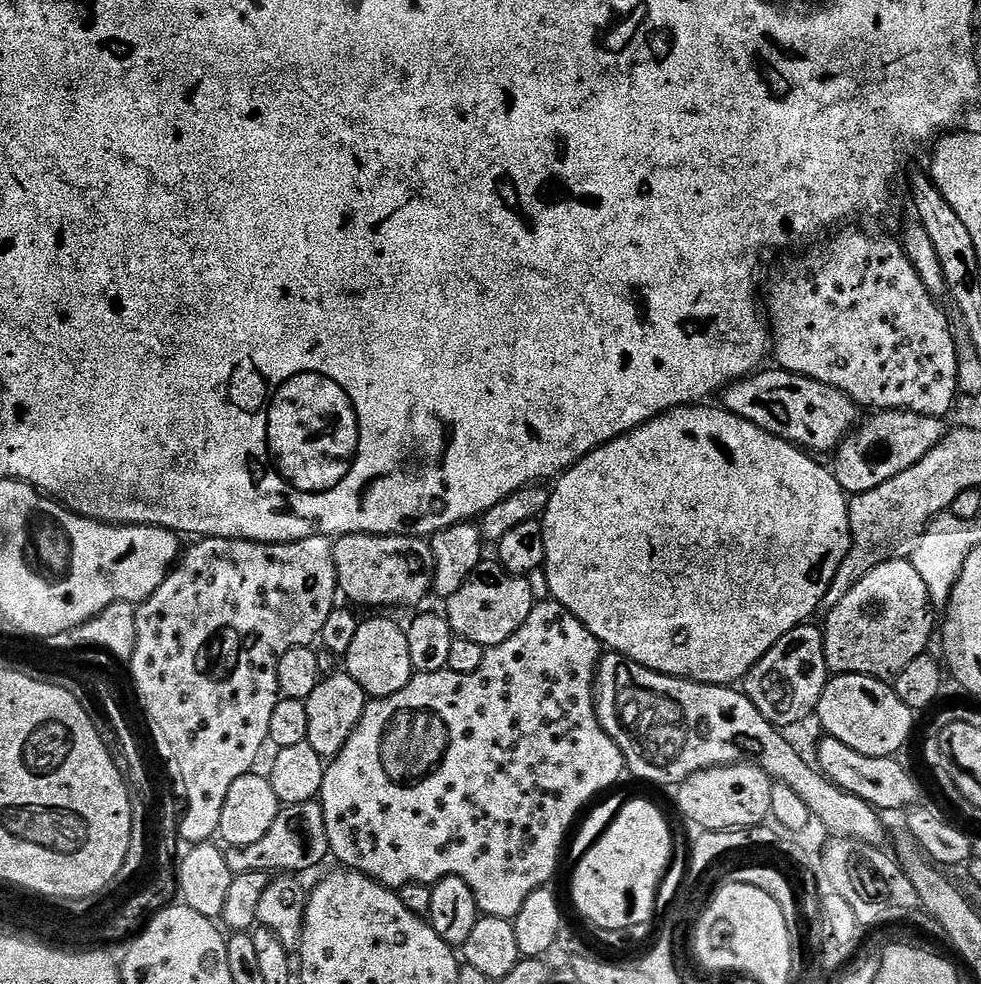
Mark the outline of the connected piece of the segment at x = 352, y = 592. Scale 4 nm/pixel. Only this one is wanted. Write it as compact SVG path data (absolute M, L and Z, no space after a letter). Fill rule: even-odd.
M353 532L350 536L341 536L332 545L336 583L339 591L353 605L365 604L372 610L396 608L399 604L416 604L424 595L432 592L432 579L436 573L436 563L431 543L418 536L369 536L366 532Z

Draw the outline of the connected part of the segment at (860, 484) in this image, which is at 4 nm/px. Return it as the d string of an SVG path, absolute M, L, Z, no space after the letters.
M880 410L869 416L872 417L865 424L863 421L848 433L834 453L836 481L849 497L874 490L882 486L882 482L890 482L890 478L902 474L902 470L910 470L914 462L926 458L926 454L942 442L946 431L945 421L938 416L919 416L916 412L903 410Z

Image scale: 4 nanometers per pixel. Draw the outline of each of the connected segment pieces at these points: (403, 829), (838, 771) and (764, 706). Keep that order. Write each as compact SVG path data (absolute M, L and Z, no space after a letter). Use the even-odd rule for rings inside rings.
M549 598L533 603L530 618L526 618L526 622L522 622L522 626L518 626L518 630L514 634L510 634L510 638L506 638L506 642L485 651L482 666L478 666L478 670L474 670L470 674L458 674L447 670L435 672L434 674L417 672L413 675L409 684L402 686L402 690L398 690L398 694L369 699L354 734L350 734L346 746L342 746L339 754L331 757L330 763L324 770L324 781L318 799L322 810L326 814L326 834L328 835L328 846L331 855L333 857L337 856L344 863L341 865L345 869L366 874L371 880L377 880L379 884L385 884L387 888L393 890L405 888L407 884L427 884L431 886L447 876L457 876L462 878L462 882L466 882L466 886L470 886L470 890L474 890L474 898L478 902L483 915L515 921L518 910L522 910L523 904L526 903L526 898L530 898L530 894L534 894L534 890L553 883L551 881L552 875L555 874L556 867L560 864L560 851L564 848L564 835L567 834L568 827L575 822L576 815L583 810L584 804L590 803L599 792L606 791L620 775L625 775L626 772L622 750L618 750L614 738L610 738L610 734L606 734L606 730L600 724L600 719L596 713L596 669L600 667L601 655L602 645L599 640L594 638L594 634L590 634L590 630L586 630L586 626L582 626L582 622L578 622L578 618L574 618L574 614L570 614L570 610L563 608L557 600Z
M825 735L823 739L824 741L816 748L815 763L843 792L862 798L884 814L889 814L888 812L894 811L895 808L911 809L919 801L916 799L920 796L920 788L916 785L915 778L899 764L899 759L890 756L874 758L858 754L858 750L850 750L846 742L838 742L838 738L830 735Z
M815 623L799 624L786 634L770 651L752 667L742 681L745 696L758 706L762 718L775 724L781 730L788 730L791 724L800 724L815 713L830 679L824 634Z

